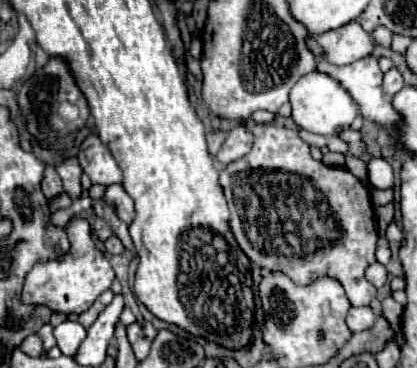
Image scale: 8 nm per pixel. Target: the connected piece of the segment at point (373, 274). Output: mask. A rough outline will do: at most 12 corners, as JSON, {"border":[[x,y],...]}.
{"border":[[381,263],[369,265],[365,277],[379,289],[387,281],[387,269]]}

